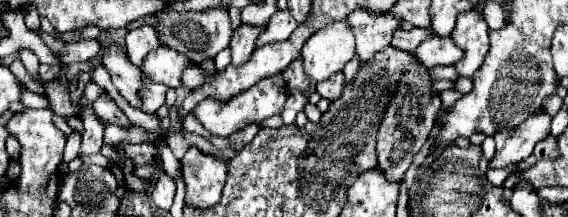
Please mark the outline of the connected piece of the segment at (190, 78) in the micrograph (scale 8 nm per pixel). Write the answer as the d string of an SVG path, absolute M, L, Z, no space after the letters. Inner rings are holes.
M195 65L195 67L187 67L187 71L183 73L183 85L189 87L189 89L199 87L199 85L205 83L207 79L209 79L209 77L203 75L203 71L199 69L199 65Z

